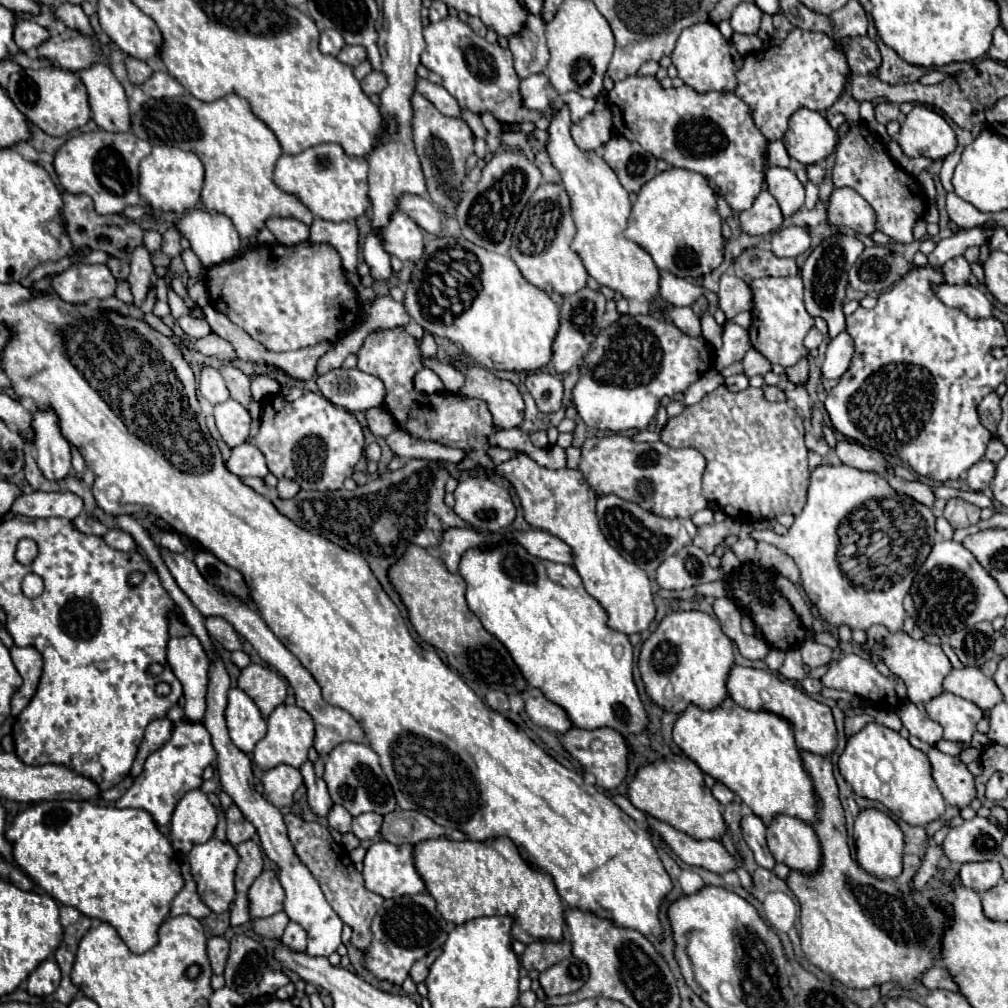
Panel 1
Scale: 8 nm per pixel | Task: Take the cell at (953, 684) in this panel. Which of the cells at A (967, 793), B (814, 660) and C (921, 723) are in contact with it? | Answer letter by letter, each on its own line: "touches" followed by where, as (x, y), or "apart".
A: apart
B: apart
C: apart

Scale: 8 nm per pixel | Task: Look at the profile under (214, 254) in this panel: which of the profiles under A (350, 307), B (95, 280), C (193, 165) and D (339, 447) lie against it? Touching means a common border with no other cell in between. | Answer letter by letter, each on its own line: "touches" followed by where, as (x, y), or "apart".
A: touches (226, 261)
B: apart
C: touches (187, 210)
D: apart

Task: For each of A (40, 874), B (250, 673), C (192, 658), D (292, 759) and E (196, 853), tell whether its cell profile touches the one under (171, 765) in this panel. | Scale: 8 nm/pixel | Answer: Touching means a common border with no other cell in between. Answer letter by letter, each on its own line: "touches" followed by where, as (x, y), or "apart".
A: touches (139, 809)
B: apart
C: touches (192, 721)
D: apart
E: apart

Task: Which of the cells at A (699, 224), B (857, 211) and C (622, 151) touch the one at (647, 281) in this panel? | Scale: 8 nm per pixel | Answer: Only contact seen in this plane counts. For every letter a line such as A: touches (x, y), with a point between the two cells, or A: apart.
A: touches (635, 241)
B: apart
C: touches (615, 173)

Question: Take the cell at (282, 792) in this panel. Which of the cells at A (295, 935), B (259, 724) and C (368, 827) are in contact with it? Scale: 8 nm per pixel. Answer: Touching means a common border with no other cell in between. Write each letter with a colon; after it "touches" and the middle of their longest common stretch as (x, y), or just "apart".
A: apart
B: apart
C: apart

